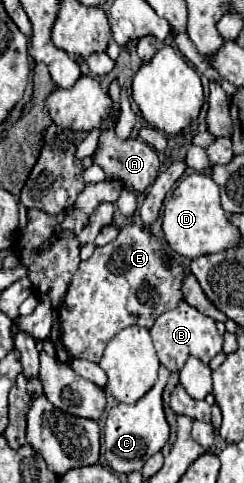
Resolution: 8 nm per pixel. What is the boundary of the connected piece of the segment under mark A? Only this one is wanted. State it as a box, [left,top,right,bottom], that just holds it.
[93,130,159,192]

